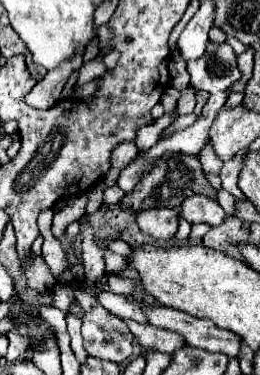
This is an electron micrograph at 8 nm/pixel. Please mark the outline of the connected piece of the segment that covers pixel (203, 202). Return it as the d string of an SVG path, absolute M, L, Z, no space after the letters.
M198 195L184 201L180 215L190 223L208 223L208 225L220 225L226 219L224 209L210 197Z

